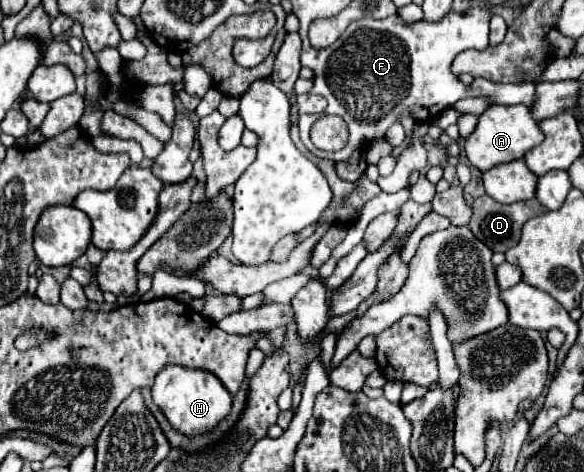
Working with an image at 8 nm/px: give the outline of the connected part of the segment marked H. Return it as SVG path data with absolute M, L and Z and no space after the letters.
M169 364L157 374L153 384L153 400L163 410L175 430L183 434L205 434L231 412L231 392L221 380L203 368L187 368Z

